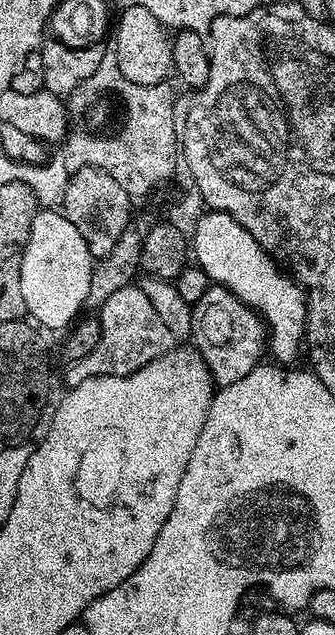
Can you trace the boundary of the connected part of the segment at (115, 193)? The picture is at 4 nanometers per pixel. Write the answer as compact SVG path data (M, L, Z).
M77 167L71 174L72 180L69 178L63 184L62 212L78 232L82 233L94 257L110 253L110 249L118 245L118 237L122 237L122 233L128 228L133 214L133 200L126 189L122 189L122 185L118 185L118 181L110 177L110 173L99 171L96 167Z

